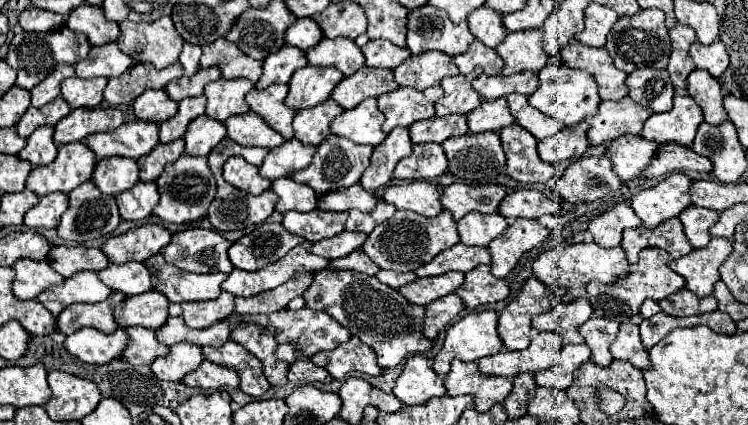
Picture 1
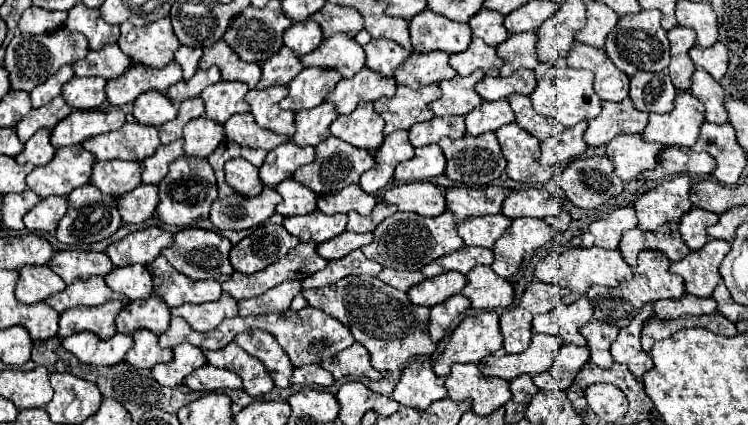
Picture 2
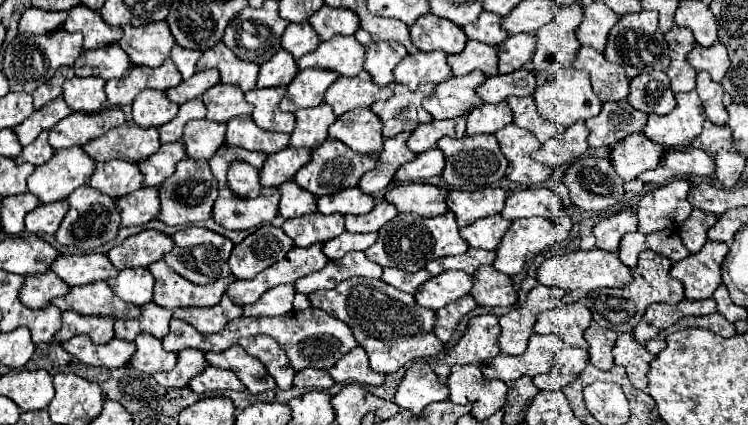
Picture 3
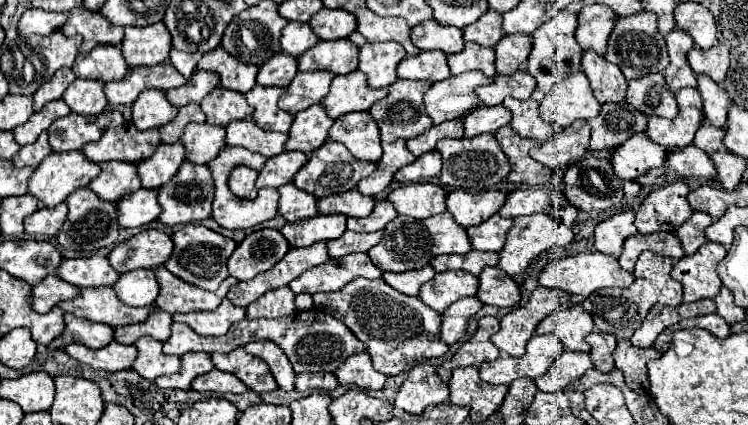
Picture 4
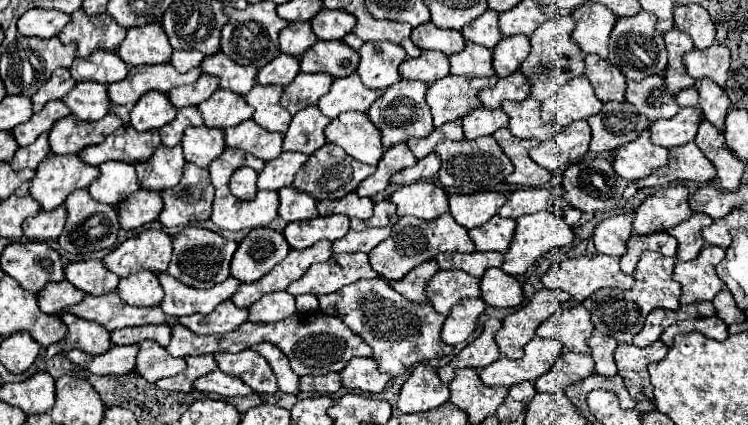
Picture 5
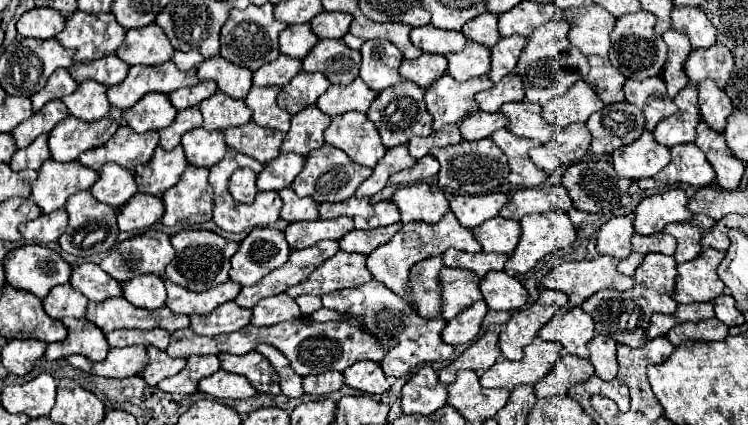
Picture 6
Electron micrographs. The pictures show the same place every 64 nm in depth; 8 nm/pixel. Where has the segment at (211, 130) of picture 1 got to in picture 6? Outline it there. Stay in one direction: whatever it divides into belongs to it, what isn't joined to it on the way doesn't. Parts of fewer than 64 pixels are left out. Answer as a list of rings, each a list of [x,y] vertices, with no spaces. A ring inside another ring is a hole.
[[[194,128],[192,132],[186,132],[182,136],[182,146],[186,152],[186,160],[192,166],[210,168],[216,162],[220,162],[228,150],[224,142],[224,134],[220,130],[206,130],[206,128]]]

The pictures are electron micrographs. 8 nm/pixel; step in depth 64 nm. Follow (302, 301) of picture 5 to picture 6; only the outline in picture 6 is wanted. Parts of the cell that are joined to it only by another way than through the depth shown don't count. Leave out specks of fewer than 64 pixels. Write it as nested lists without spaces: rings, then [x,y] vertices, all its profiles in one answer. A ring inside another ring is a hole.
[[[300,296],[300,298],[296,298],[296,304],[300,306],[304,316],[310,316],[312,312],[322,308],[322,300],[316,298],[316,296]]]

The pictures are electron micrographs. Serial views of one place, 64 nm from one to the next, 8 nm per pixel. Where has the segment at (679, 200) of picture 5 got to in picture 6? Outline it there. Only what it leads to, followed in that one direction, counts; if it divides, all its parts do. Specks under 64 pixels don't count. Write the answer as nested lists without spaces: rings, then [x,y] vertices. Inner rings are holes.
[[[672,188],[656,196],[644,198],[636,208],[634,230],[638,234],[662,232],[670,222],[688,222],[692,212],[688,212],[688,198],[682,188]]]

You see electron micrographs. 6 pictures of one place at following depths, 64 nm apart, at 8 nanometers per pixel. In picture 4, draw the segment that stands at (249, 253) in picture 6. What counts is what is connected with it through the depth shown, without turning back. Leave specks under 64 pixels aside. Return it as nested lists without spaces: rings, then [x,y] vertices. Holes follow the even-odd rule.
[[[262,228],[252,232],[250,236],[244,238],[244,242],[240,242],[236,246],[236,250],[232,252],[230,260],[228,260],[228,272],[230,276],[234,276],[236,280],[252,280],[256,274],[270,270],[278,260],[284,258],[284,254],[290,250],[288,240],[282,236],[282,232],[278,230],[270,230],[270,228]]]

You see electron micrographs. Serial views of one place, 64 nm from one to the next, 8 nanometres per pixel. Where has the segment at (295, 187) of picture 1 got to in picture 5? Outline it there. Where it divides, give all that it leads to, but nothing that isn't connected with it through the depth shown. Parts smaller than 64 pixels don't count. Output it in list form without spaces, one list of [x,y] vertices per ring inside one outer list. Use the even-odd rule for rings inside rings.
[[[288,186],[288,188],[278,190],[278,194],[280,194],[278,214],[286,222],[310,220],[310,218],[316,218],[318,216],[316,200],[312,196],[308,196],[306,192],[298,192],[294,186]]]

